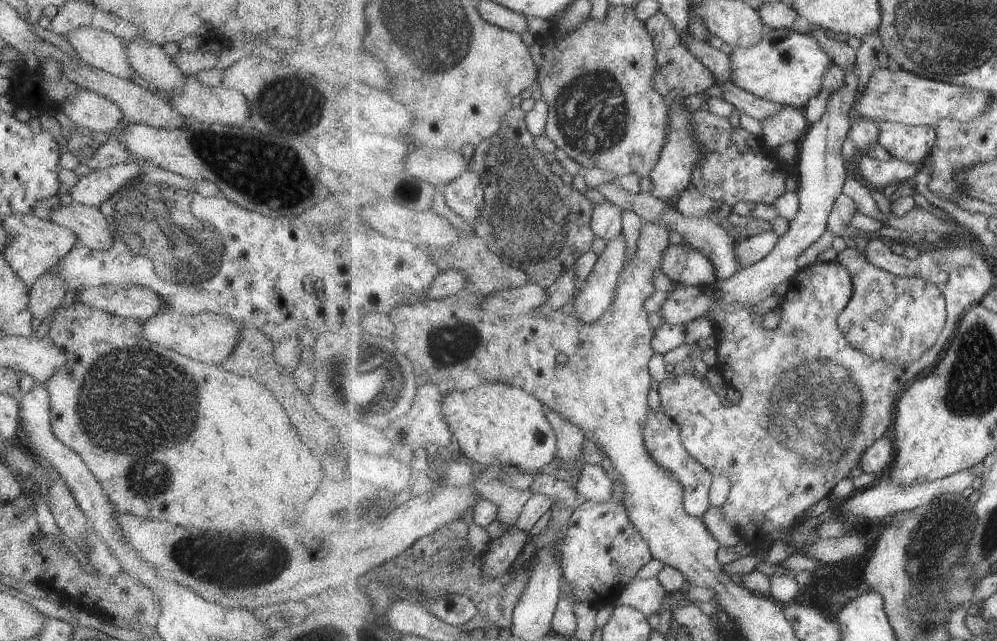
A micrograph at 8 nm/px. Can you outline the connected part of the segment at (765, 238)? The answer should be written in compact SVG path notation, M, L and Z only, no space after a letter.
M763 231L738 242L735 252L739 260L739 271L763 260L775 248L779 237L773 231Z

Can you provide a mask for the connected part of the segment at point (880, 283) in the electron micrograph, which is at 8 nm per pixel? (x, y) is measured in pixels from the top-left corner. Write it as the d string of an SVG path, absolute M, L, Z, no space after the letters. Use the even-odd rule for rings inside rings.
M846 248L837 254L837 260L850 270L854 285L854 296L847 308L839 315L839 330L846 335L847 342L863 354L898 362L900 365L909 366L917 362L919 358L931 350L942 336L948 319L947 302L943 291L936 284L928 281L911 280L910 278L898 277L896 274L887 272L871 264L865 251L859 252L857 248Z

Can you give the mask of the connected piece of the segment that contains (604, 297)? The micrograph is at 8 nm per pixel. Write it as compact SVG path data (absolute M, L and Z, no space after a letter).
M619 234L617 238L606 243L591 278L587 280L583 292L573 304L574 312L583 322L597 322L605 314L605 310L613 304L625 260L627 242L625 234Z

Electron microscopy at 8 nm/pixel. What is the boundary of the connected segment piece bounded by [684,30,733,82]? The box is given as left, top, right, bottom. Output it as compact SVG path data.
M689 30L685 32L689 38L684 44L701 62L704 62L713 71L714 77L721 82L732 82L733 68L731 57L725 52L709 45L705 40L697 40Z

